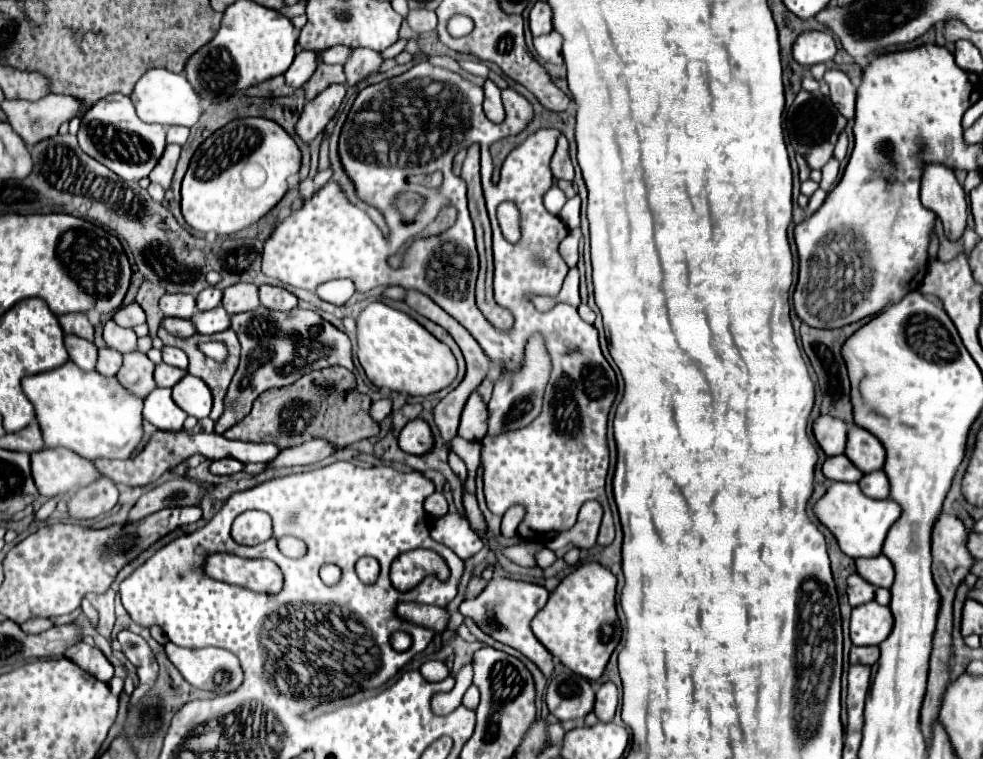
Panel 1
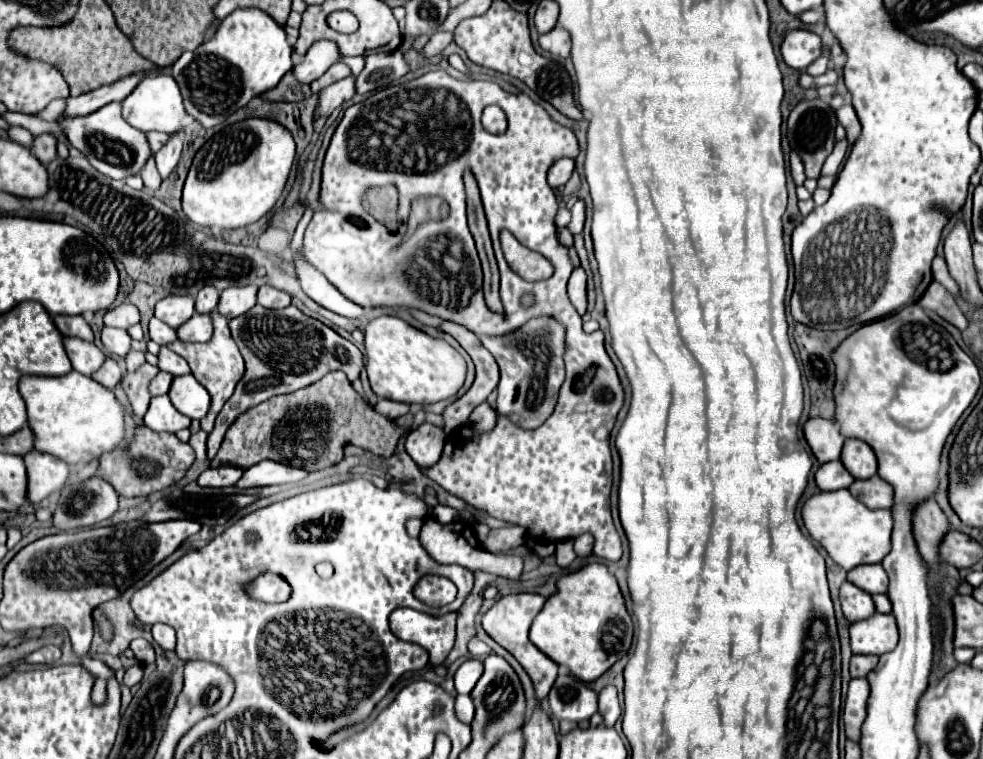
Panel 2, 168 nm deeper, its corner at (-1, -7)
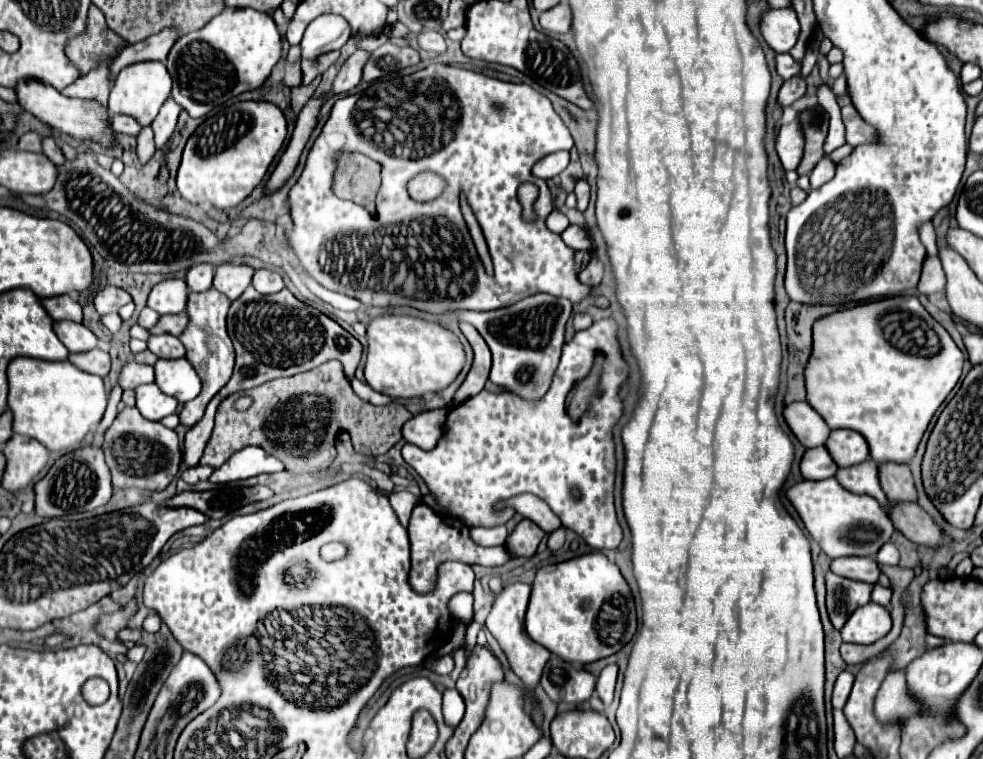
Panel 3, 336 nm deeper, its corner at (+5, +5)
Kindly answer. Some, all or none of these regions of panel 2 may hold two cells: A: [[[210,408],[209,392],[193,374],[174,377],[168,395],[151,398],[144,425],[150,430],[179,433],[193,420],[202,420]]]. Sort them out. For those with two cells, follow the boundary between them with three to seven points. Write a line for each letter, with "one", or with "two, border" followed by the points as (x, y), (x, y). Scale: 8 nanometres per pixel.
A: two, border (168, 394), (172, 404), (192, 420)

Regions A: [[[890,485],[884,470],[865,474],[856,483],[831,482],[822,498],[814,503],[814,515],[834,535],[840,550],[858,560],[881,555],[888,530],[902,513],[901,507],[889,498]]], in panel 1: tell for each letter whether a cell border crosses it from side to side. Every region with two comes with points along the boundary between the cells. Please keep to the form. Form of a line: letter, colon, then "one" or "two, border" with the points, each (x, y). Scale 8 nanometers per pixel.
A: two, border (857, 482), (859, 488), (868, 496), (878, 499), (888, 498)

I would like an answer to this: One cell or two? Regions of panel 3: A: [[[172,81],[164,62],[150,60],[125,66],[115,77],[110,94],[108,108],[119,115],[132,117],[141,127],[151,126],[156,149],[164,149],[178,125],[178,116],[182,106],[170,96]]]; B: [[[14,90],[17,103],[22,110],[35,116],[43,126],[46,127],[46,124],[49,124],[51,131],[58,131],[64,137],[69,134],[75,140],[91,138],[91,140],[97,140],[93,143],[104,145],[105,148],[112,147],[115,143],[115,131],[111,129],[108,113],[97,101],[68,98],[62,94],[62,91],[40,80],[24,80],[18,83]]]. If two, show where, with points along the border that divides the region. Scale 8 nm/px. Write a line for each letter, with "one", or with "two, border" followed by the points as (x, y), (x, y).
A: two, border (169, 94), (158, 110), (150, 125)
B: one

